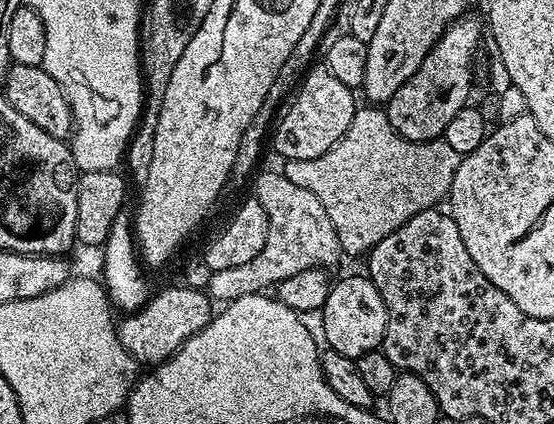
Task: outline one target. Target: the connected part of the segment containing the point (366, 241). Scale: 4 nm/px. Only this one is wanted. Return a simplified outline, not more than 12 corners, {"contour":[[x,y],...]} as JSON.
{"contour":[[375,104],[281,172],[309,188],[344,255],[450,195],[460,157],[405,140]]}

